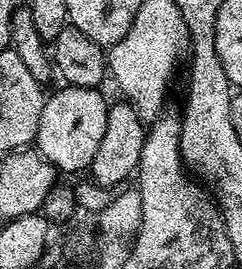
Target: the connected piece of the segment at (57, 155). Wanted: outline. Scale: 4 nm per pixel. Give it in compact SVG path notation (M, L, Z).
M60 86L60 91L55 91L46 96L41 109L41 125L37 129L37 137L34 146L45 161L49 161L56 172L83 171L86 172L91 166L93 156L101 145L101 136L105 134L105 117L109 106L108 100L103 100L102 90L94 87Z

